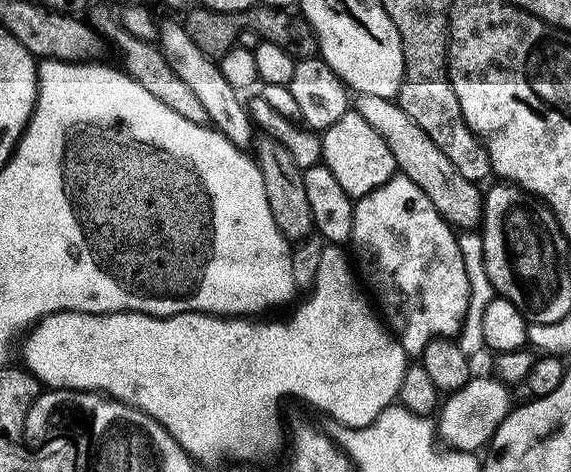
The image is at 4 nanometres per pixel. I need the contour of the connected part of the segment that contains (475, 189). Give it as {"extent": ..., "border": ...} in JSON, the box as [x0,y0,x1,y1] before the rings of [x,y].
{"extent":[354,94,485,232],"border":[[[362,94],[355,99],[354,110],[374,128],[374,132],[378,132],[378,136],[382,136],[382,140],[386,140],[390,152],[394,152],[397,171],[403,177],[414,180],[414,184],[418,184],[418,188],[430,196],[430,204],[434,204],[434,208],[448,221],[449,226],[460,232],[481,229],[485,191],[477,183],[466,180],[466,176],[462,176],[462,172],[450,164],[442,148],[438,148],[438,144],[434,144],[434,140],[430,140],[430,136],[426,136],[426,132],[422,132],[422,128],[418,128],[410,116],[406,116],[399,101]]]}

